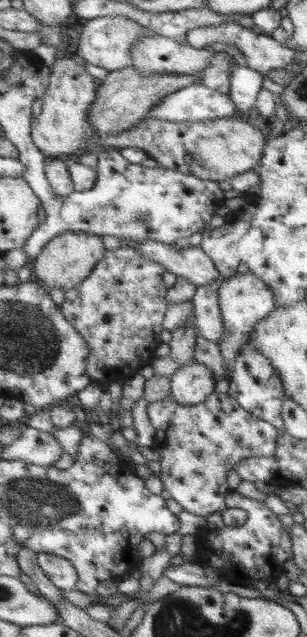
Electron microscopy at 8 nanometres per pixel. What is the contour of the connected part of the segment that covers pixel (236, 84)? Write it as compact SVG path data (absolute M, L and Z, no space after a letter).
M234 65L230 69L230 98L235 103L236 109L242 114L248 114L256 108L260 92L263 91L263 75L253 70L248 65L239 67Z

